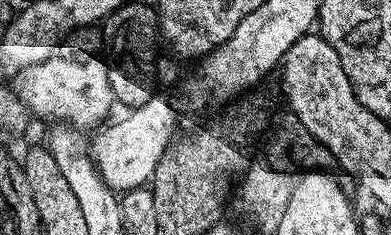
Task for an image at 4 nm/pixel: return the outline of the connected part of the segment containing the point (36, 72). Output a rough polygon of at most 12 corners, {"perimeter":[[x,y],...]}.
{"perimeter":[[102,58],[22,69],[16,95],[42,120],[87,130],[116,104]]}

